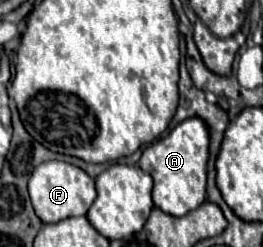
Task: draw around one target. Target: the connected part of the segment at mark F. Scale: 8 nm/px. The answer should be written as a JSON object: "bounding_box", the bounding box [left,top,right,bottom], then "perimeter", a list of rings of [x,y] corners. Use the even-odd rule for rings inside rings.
{"bounding_box":[28,161,96,223],"perimeter":[[[64,161],[40,163],[28,181],[28,191],[30,191],[32,207],[42,223],[58,223],[68,217],[86,215],[92,201],[96,199],[94,179],[86,175],[80,167],[64,163]]]}

